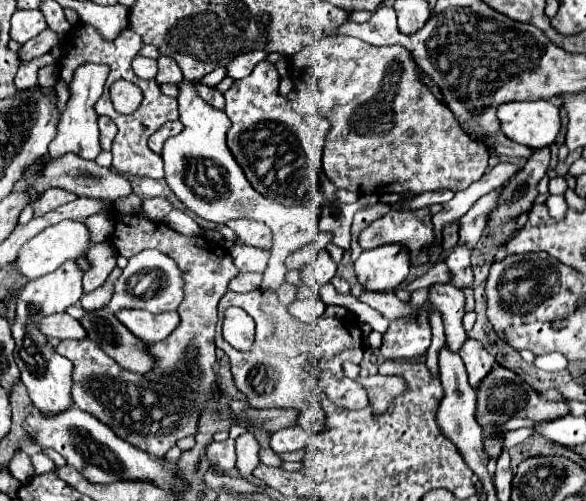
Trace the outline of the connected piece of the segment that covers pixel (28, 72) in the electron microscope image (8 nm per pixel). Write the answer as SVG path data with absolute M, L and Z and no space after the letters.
M44 54L44 56L36 58L36 60L22 62L20 70L16 74L16 88L18 90L30 90L30 88L38 86L38 70L42 66L48 66L48 64L54 64L54 56L52 54Z

